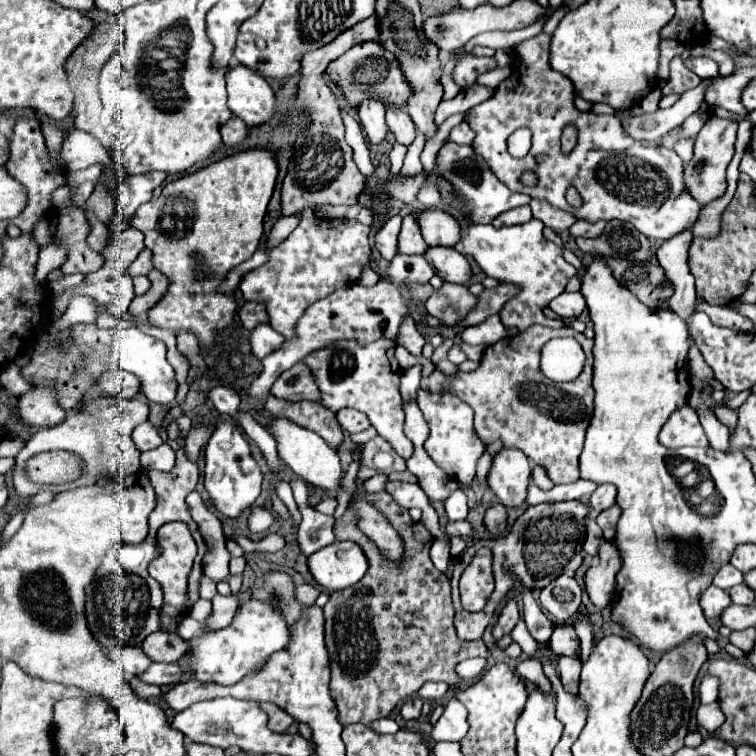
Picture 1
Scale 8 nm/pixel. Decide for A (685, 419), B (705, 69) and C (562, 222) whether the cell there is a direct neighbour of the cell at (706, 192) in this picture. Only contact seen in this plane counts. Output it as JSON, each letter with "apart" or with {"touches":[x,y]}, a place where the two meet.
{"A":"apart","B":"apart","C":"apart"}

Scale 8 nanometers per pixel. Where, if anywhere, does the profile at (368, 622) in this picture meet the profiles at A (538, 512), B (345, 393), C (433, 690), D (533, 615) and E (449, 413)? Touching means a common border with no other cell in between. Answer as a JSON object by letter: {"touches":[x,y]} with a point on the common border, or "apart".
{"A":{"touches":[453,618]},"B":"apart","C":{"touches":[432,681]},"D":"apart","E":"apart"}

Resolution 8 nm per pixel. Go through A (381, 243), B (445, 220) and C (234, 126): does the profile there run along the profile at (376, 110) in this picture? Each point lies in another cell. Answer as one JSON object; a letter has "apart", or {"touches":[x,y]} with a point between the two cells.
{"A":"apart","B":"apart","C":"apart"}

